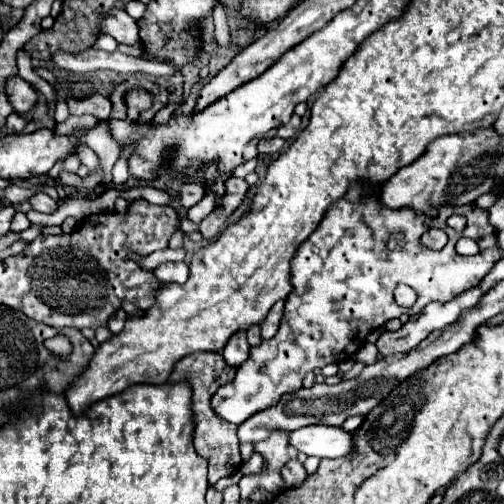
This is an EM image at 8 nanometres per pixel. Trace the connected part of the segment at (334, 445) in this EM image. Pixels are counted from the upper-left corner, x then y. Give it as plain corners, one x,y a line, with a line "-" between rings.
305,426
289,434
289,444
317,458
341,458
351,452
351,436
333,426

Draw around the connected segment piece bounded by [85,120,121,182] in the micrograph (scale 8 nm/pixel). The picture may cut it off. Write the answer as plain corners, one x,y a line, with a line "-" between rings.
100,120
94,128
85,135
86,144
98,155
103,164
103,182
112,181
112,168
120,156
121,148
111,135
107,126
107,120

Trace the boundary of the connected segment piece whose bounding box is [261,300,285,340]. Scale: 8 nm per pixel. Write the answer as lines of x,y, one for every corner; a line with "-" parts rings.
283,300
275,302
275,306
269,310
267,318
261,322
261,334
263,334
263,340
269,340
269,338
273,338
273,336
277,334
279,322
281,322
281,316
283,316
283,306
285,306

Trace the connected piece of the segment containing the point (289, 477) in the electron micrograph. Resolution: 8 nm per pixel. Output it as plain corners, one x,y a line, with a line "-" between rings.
289,460
285,466
283,466
283,480
287,484
287,488
293,488
293,486
301,486
301,482
307,478
307,472
303,468
303,464
299,460

